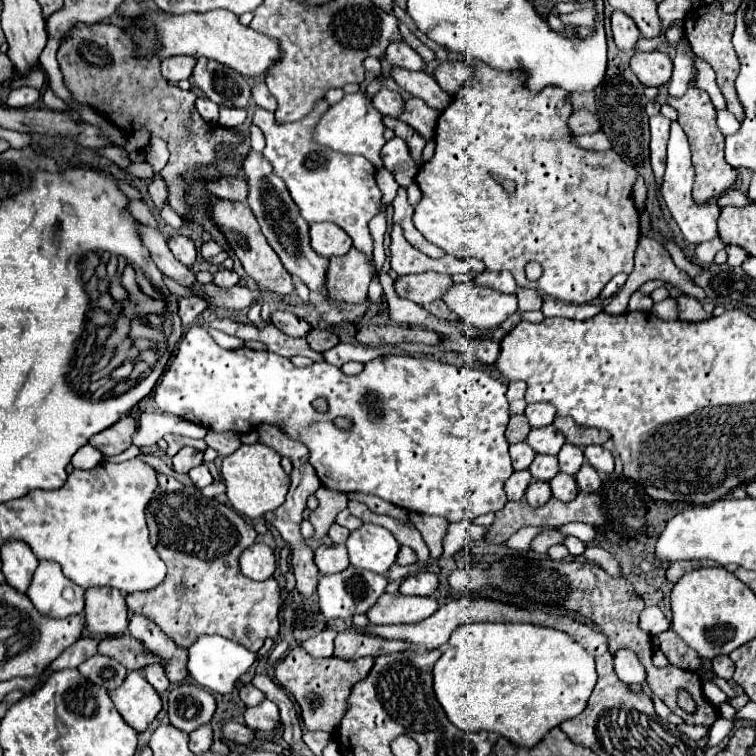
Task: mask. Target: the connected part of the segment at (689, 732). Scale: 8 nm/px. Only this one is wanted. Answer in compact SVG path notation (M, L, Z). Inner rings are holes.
M681 724L681 726L677 726L685 736L689 736L689 738L693 738L695 742L697 740L701 740L701 738L705 738L707 736L707 728L703 728L703 726L689 726L689 724Z

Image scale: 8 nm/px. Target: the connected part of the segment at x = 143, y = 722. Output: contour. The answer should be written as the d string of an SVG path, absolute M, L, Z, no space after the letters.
M141 670L129 672L125 682L109 692L109 696L121 718L139 734L145 732L161 712L161 698Z

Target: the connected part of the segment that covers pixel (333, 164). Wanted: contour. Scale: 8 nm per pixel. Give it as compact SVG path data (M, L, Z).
M323 98L317 100L313 110L303 120L293 124L277 124L271 110L257 106L253 112L253 124L263 130L267 140L263 156L271 162L273 172L285 182L291 198L301 210L301 216L307 222L335 222L353 238L355 248L365 250L365 254L371 256L373 238L367 224L381 212L381 190L375 182L375 168L365 156L347 156L313 140L315 124L327 108L329 102Z

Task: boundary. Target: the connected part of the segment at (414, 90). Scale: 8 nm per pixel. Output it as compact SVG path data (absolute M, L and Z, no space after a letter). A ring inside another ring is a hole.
M397 68L391 72L393 80L407 92L411 92L413 96L421 98L427 106L443 112L449 106L449 96L447 92L443 92L439 88L439 84L435 82L433 76L425 74L425 72L411 72L411 70L403 70Z

